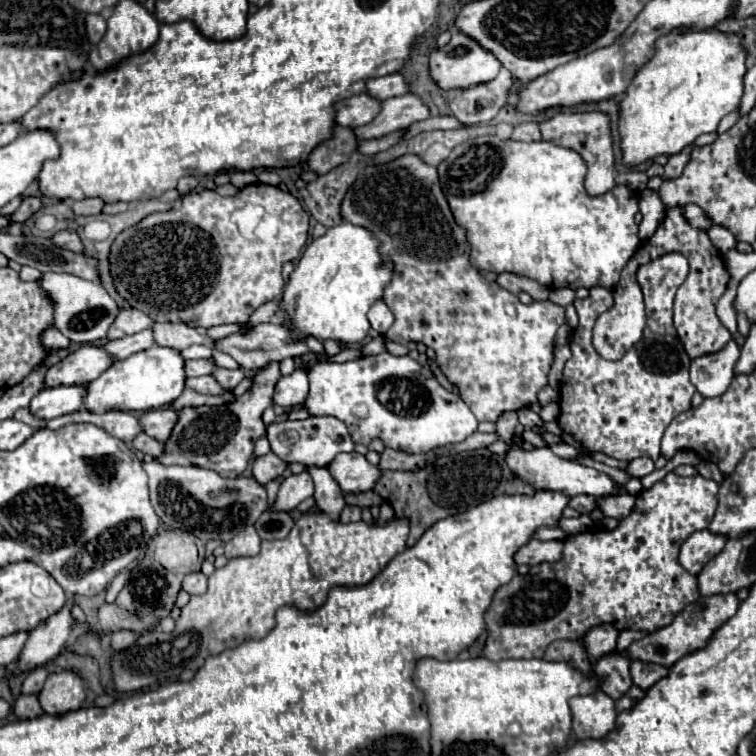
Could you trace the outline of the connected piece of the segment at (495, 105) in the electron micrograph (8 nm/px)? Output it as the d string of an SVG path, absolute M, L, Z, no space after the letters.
M501 68L495 80L487 84L473 86L469 90L457 92L449 100L451 114L463 124L463 126L475 126L475 124L487 124L497 116L497 112L505 106L509 92L511 92L513 80L509 70Z

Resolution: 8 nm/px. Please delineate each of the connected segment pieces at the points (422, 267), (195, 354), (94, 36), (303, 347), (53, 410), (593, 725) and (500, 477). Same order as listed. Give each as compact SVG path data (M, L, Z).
M405 154L401 158L395 158L389 164L379 164L379 166L369 166L365 168L359 176L357 176L357 184L353 182L353 186L349 186L343 202L341 202L341 218L345 222L351 222L355 226L361 226L365 230L369 230L379 242L381 242L381 254L385 254L385 258L389 258L389 262L393 262L393 278L389 280L389 286L385 286L385 294L383 294L383 302L393 310L395 322L391 326L391 330L385 334L385 338L391 342L399 342L403 346L407 346L409 342L423 342L427 348L433 348L437 354L437 364L441 368L441 372L447 376L447 380L459 388L463 402L473 410L475 418L479 422L489 420L495 422L503 412L507 410L519 410L519 408L527 408L531 404L537 402L537 394L543 386L547 386L547 374L549 368L553 364L553 350L555 350L555 332L557 328L565 322L565 308L557 306L549 300L545 302L533 302L533 304L523 304L515 294L503 290L497 282L489 282L487 278L483 278L471 264L469 264L469 244L467 244L467 234L465 230L455 222L449 204L441 192L441 184L437 178L437 168L425 164L419 156L415 154Z
M189 346L189 348L185 348L183 352L181 352L181 356L187 360L187 358L205 358L205 360L209 360L209 362L215 362L213 360L213 354L211 354L211 348L207 348L207 346Z
M87 14L87 18L85 18L85 32L89 34L89 42L93 46L103 38L105 30L107 30L107 24L105 24L105 20L99 14Z
M259 324L251 330L245 330L245 332L235 332L227 338L221 338L221 340L215 340L215 350L221 350L229 356L233 356L241 368L245 370L253 370L253 372L259 372L263 368L267 368L271 362L281 362L285 358L295 358L295 356L303 356L307 354L307 344L305 342L295 342L291 336L289 336L289 330L279 326L279 324Z
M57 386L57 388L45 388L41 394L33 398L29 404L29 410L35 418L47 420L57 418L75 410L83 408L83 394L85 386Z
M601 688L593 694L577 696L571 702L573 732L577 738L603 738L615 726L615 702Z
M487 448L461 452L455 456L441 456L433 464L415 472L383 472L373 486L385 502L391 504L397 518L411 520L407 546L413 546L429 526L435 522L465 512L497 494L533 494L533 488L521 482L505 464L503 456L489 452Z

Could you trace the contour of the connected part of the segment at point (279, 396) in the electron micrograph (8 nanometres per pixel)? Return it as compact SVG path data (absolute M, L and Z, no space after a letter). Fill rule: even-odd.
M295 370L291 376L283 376L275 386L273 402L285 408L303 404L309 394L309 380L305 370Z

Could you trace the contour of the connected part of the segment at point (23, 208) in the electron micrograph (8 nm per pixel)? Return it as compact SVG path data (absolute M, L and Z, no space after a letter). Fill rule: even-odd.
M39 196L25 198L25 200L21 202L21 206L11 214L11 222L23 224L23 222L27 222L29 218L33 218L39 210L41 210L41 198L39 198Z

